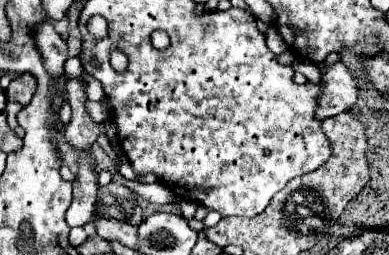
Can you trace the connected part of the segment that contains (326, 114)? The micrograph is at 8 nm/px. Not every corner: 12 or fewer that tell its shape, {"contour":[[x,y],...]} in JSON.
{"contour":[[342,62],[320,72],[316,118],[348,112],[356,102],[356,80]]}

